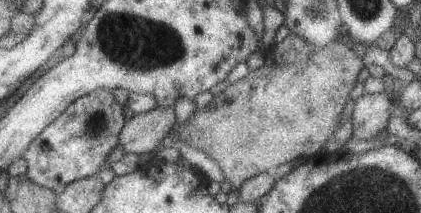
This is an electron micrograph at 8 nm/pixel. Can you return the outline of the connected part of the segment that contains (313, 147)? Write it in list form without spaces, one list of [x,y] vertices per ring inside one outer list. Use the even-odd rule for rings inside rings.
[[[290,32],[283,42],[276,44],[287,45],[287,51],[281,69],[273,69],[267,83],[263,65],[257,73],[230,83],[207,107],[197,107],[185,123],[175,123],[171,129],[176,147],[184,143],[205,153],[219,165],[230,189],[238,194],[256,175],[270,173],[295,159],[322,154],[322,146],[341,125],[341,115],[359,71],[367,66],[364,58],[337,41],[329,47],[317,47]],[[235,181],[243,183],[235,185]]]

